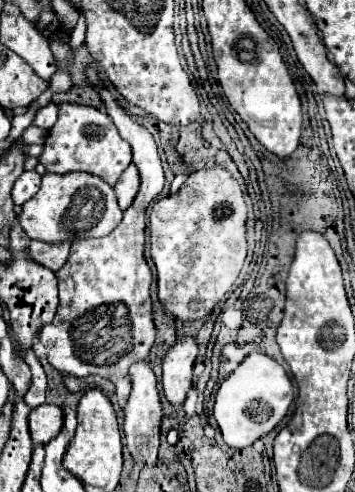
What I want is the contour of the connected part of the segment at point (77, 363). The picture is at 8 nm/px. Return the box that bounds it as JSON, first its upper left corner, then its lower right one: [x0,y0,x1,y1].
[39,65,163,409]

